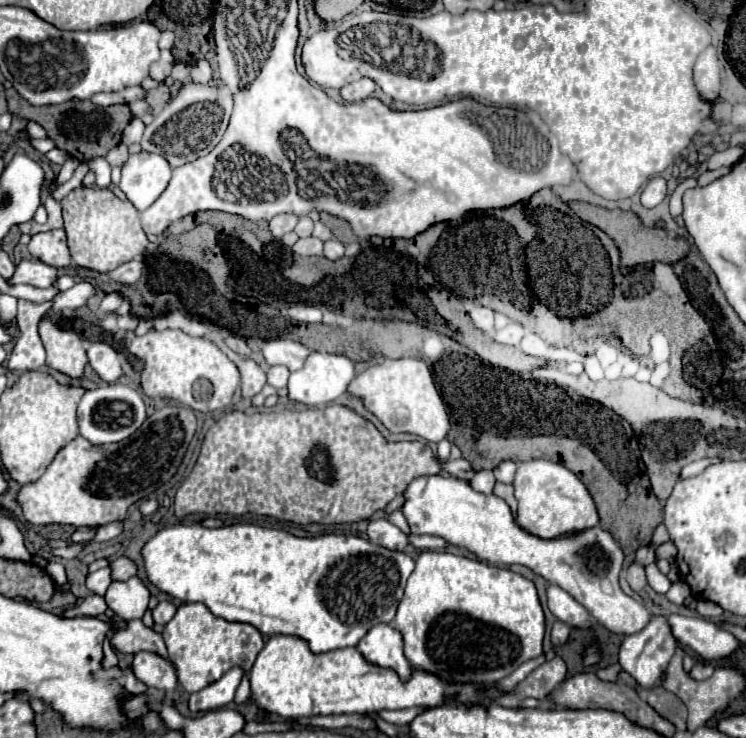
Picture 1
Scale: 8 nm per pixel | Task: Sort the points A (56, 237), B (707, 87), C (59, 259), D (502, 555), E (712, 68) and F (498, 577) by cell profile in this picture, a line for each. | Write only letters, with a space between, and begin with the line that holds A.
A C
B E
D
F

